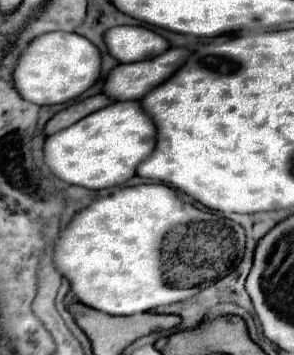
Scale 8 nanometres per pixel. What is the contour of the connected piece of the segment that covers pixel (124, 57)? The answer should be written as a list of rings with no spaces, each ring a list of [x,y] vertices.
[[[114,26],[106,30],[104,44],[118,62],[140,62],[168,50],[168,42],[144,26]]]

